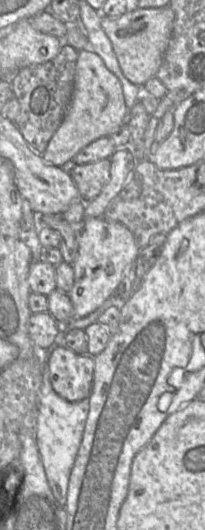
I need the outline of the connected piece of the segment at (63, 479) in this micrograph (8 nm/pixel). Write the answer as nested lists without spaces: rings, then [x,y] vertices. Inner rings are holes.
[[[118,294],[108,298],[103,305],[91,314],[80,318],[72,319],[67,324],[60,324],[61,330],[57,335],[54,344],[45,350],[38,350],[36,357],[41,364],[42,384],[40,390],[39,410],[37,416],[36,443],[43,463],[47,481],[52,493],[61,506],[65,506],[70,474],[81,445],[86,420],[89,413],[89,399],[78,402],[69,402],[60,397],[53,389],[49,378],[48,356],[57,346],[64,345],[63,340],[66,332],[72,329],[86,329],[97,322],[99,316],[109,307],[118,304]]]

